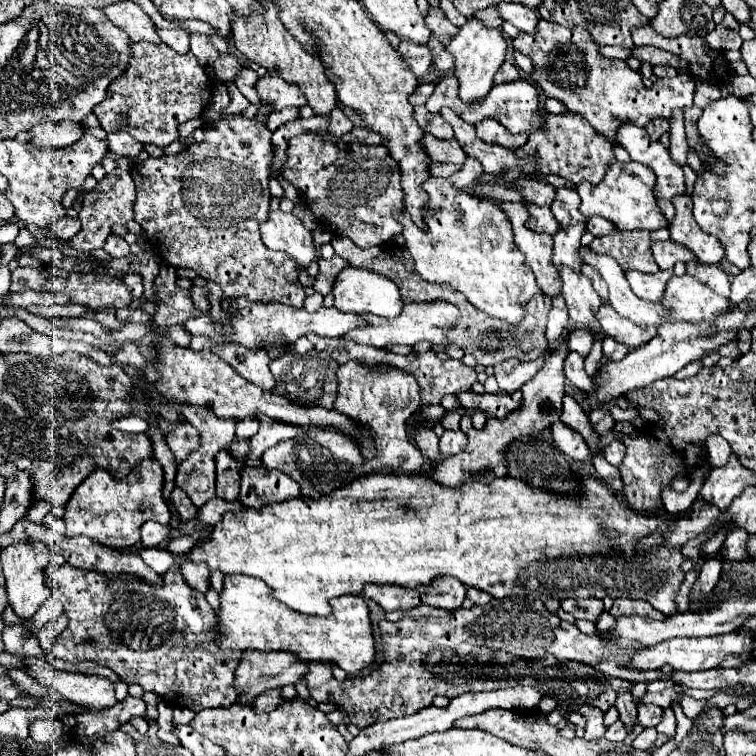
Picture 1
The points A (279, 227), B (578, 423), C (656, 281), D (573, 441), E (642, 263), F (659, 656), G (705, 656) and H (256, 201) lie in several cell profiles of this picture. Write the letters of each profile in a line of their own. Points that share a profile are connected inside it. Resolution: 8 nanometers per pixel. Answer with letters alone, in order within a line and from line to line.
A
B
C
D
E
F G
H

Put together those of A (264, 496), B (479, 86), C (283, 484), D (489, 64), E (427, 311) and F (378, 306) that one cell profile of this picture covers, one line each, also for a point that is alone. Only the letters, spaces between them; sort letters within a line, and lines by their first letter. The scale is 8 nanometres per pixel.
A C
B D
E
F

